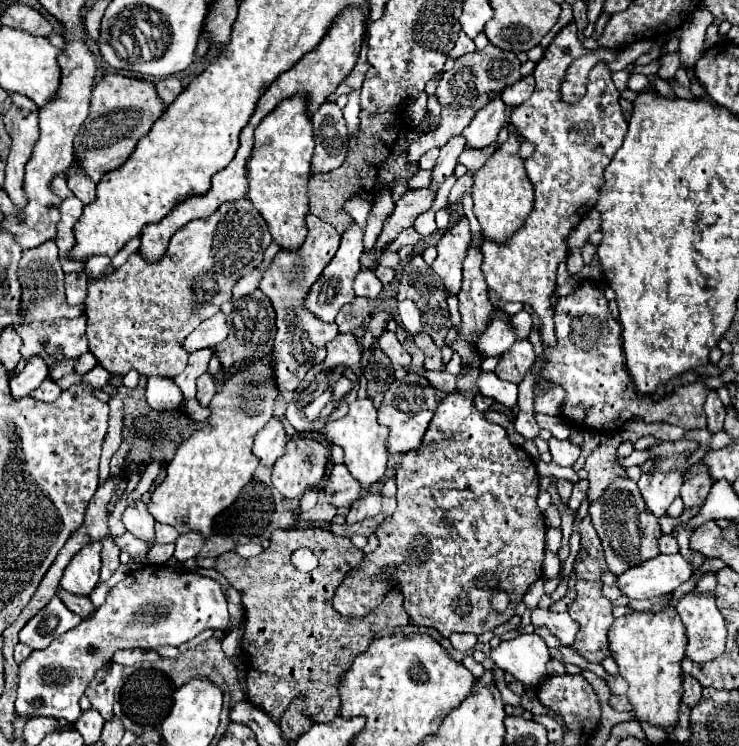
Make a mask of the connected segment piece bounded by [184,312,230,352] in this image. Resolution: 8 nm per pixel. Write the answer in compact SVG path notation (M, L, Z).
M222 312L214 314L212 318L204 320L196 330L192 330L192 334L188 334L188 338L184 340L184 350L196 352L200 348L214 348L216 344L226 340L228 332L230 326L226 322L226 316Z

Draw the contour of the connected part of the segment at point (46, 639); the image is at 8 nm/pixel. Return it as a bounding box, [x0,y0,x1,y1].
[20,596,80,648]

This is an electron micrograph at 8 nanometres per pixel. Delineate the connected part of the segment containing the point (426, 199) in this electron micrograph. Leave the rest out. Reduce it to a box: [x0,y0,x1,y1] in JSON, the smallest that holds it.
[372,188,436,250]

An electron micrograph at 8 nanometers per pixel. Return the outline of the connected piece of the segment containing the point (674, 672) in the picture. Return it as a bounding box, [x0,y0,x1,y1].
[608,606,686,728]

